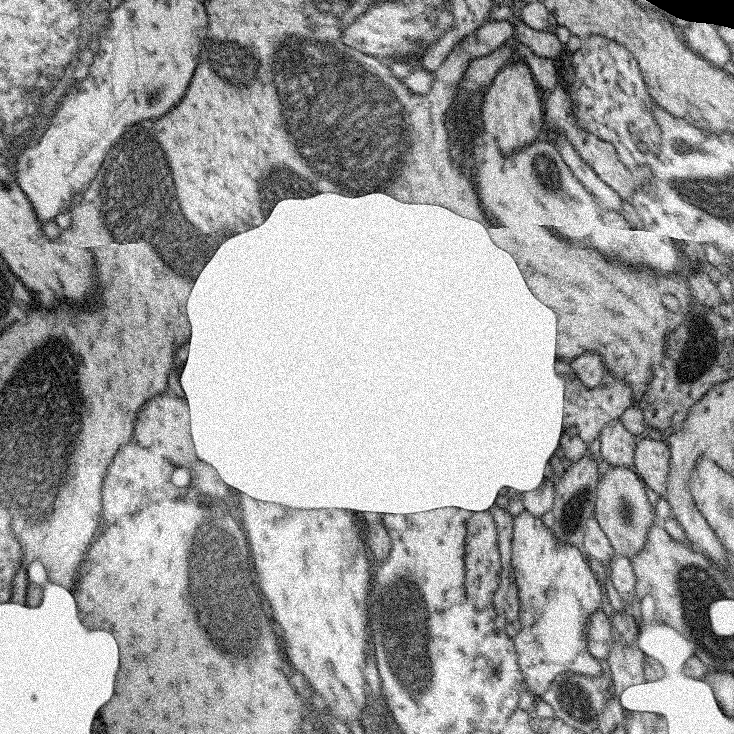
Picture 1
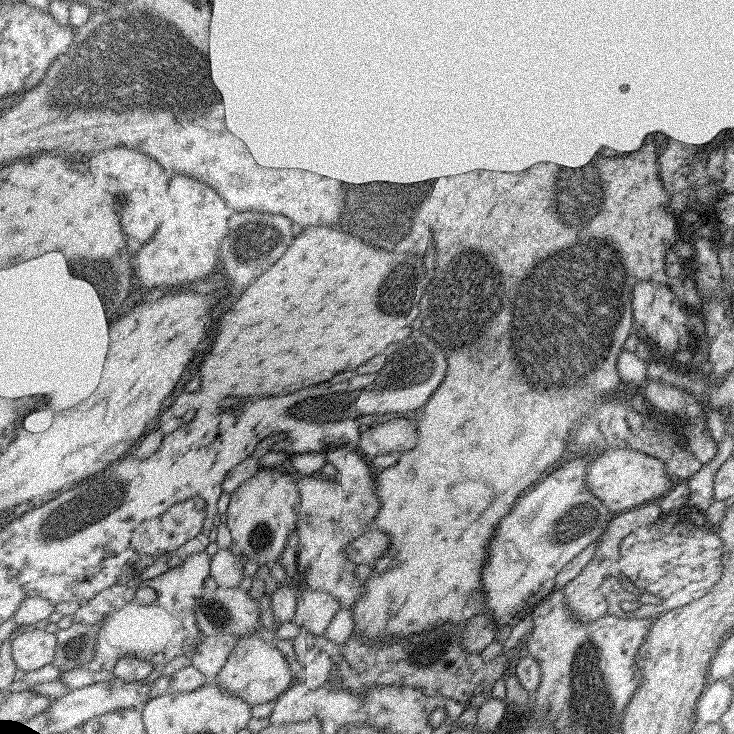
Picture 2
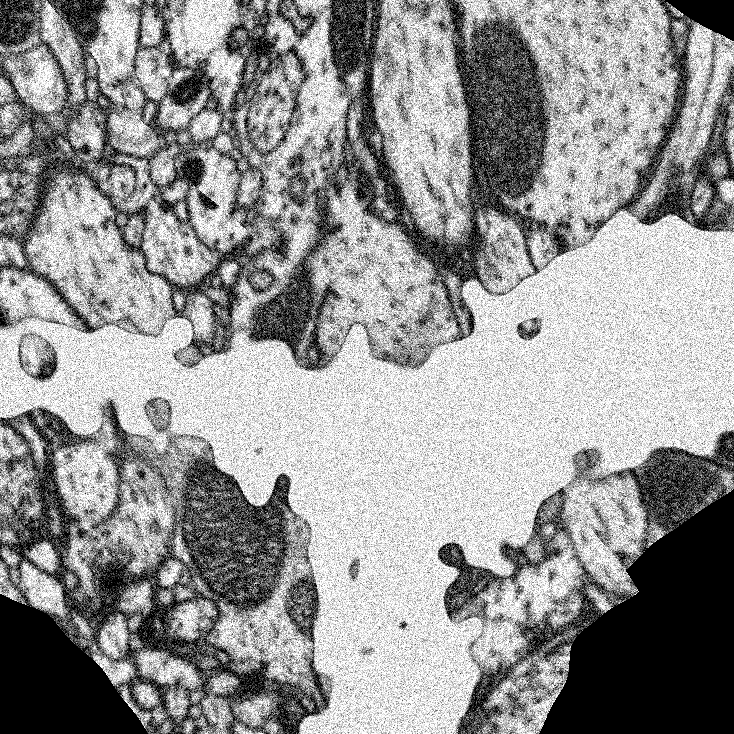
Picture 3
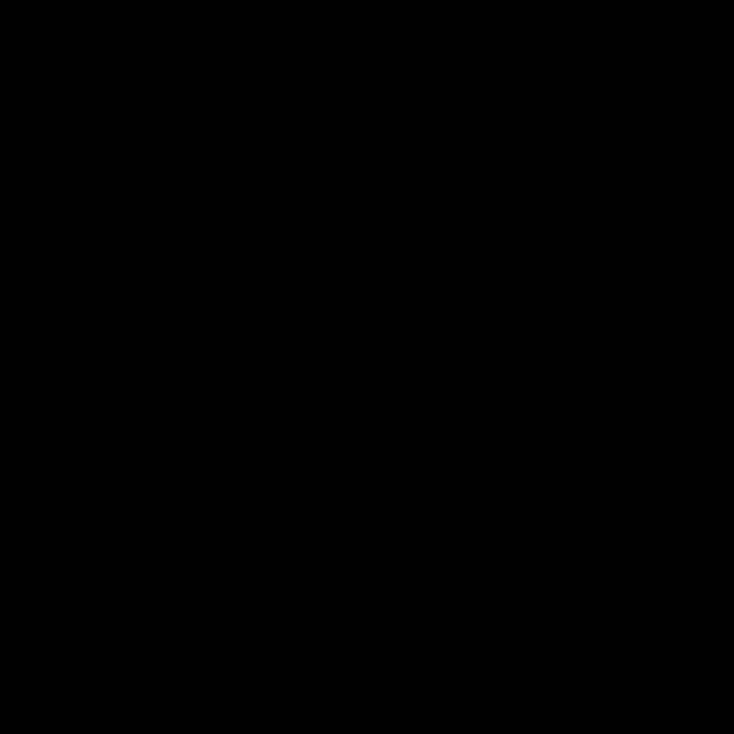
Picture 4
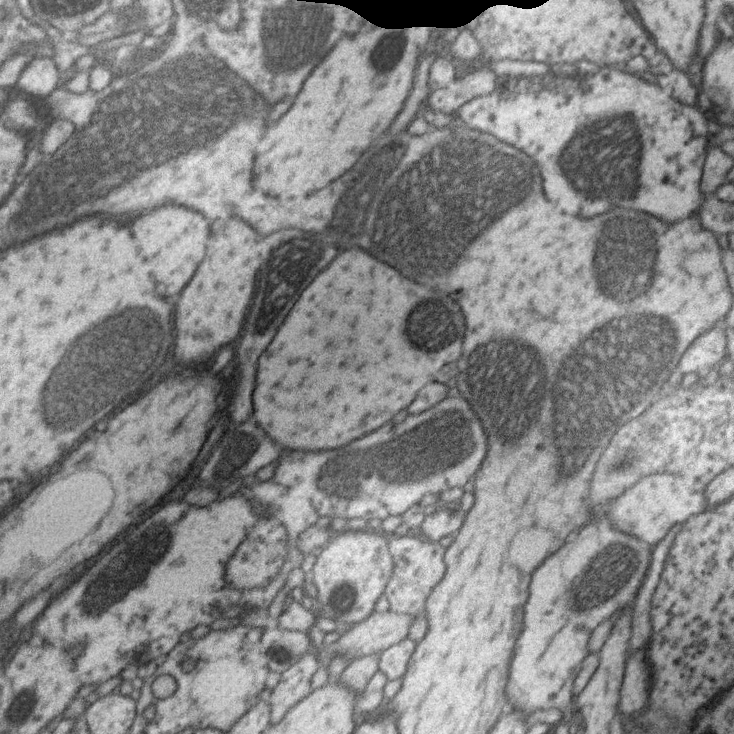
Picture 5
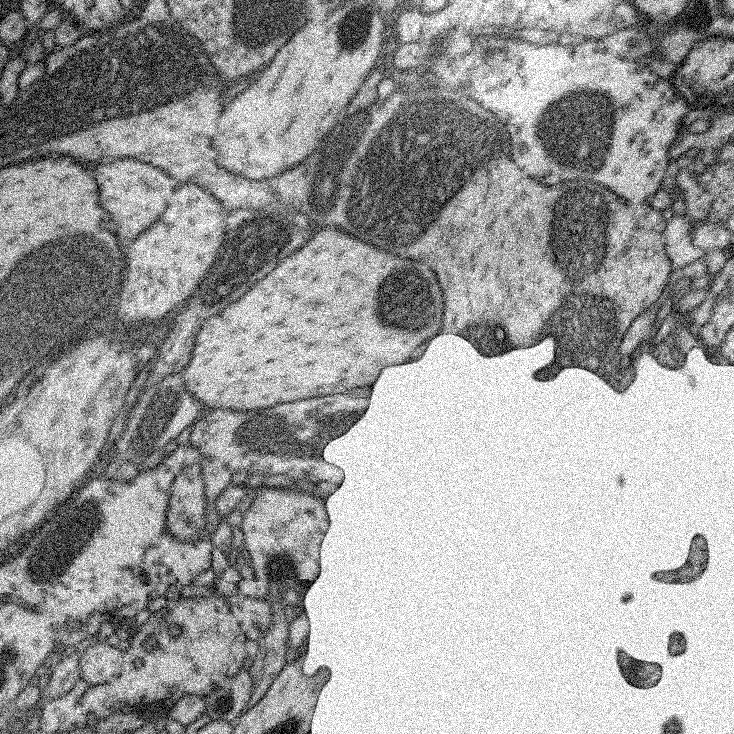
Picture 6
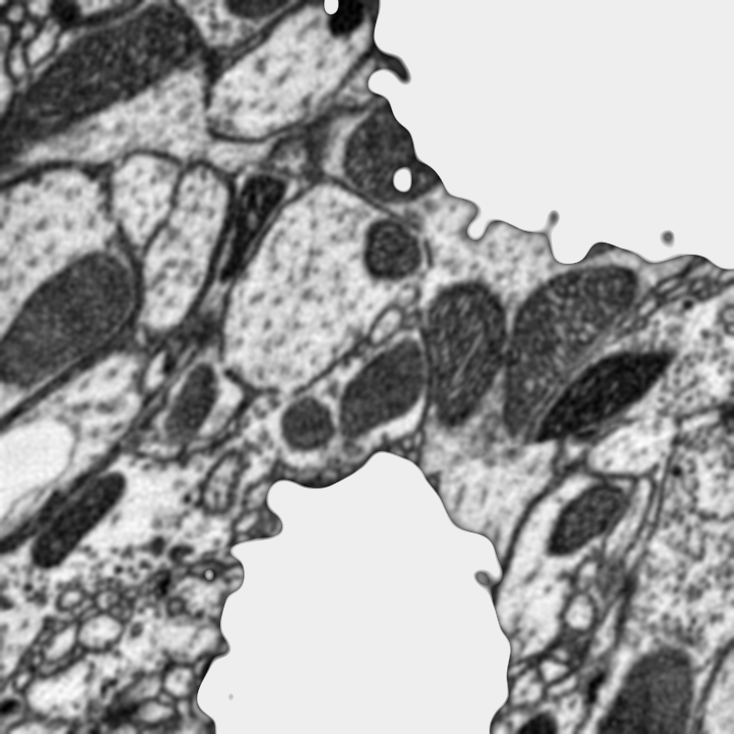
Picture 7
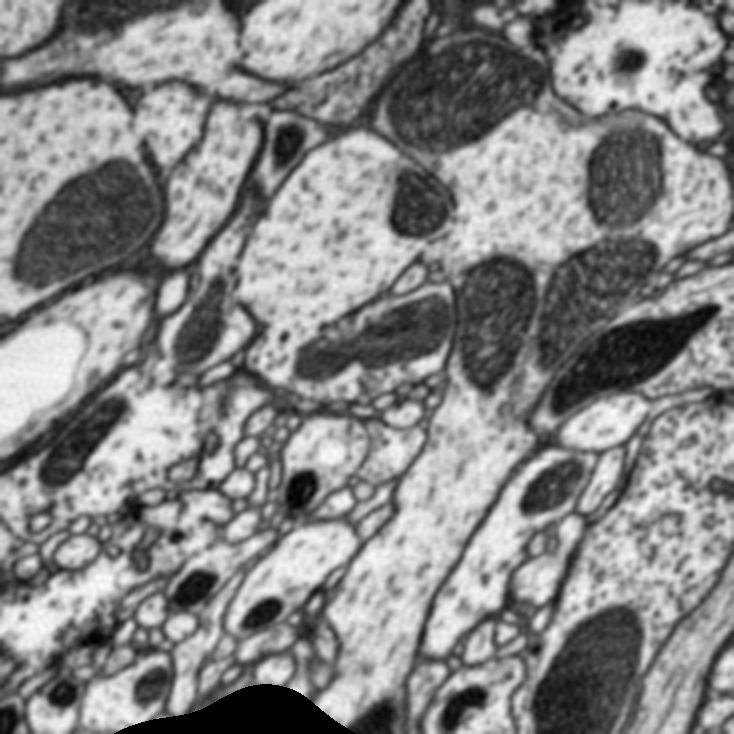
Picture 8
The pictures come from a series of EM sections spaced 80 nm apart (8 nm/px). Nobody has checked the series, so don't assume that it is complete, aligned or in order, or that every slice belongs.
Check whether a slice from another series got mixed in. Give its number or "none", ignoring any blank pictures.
none

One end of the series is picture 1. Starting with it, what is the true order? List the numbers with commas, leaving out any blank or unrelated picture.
1, 2, 3, 5, 6, 7, 8

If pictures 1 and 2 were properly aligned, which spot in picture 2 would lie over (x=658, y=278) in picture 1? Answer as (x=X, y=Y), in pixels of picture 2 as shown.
(x=493, y=580)

